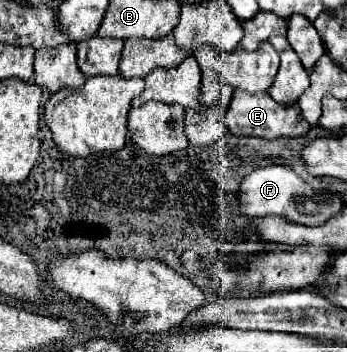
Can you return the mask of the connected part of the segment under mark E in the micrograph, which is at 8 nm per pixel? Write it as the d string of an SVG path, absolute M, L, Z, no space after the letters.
M236 89L230 111L226 115L226 125L236 137L262 137L262 139L280 139L280 137L298 137L310 130L310 124L300 119L298 105L280 105L268 93L246 93Z

